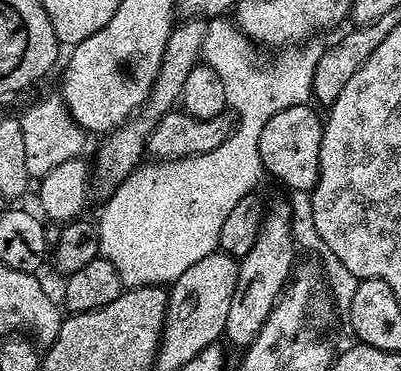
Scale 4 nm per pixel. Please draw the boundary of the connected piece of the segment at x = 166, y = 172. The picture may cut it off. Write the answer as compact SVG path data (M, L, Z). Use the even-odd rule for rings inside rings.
M300 49L277 54L280 56L269 67L264 67L259 58L253 61L252 107L244 107L244 127L234 127L229 134L232 143L222 141L218 149L186 159L145 162L107 196L108 204L98 220L99 254L118 269L125 288L171 285L190 265L218 250L227 215L242 197L257 190L260 178L265 178L258 153L262 125L274 113L312 99L316 59L304 59L296 50Z

